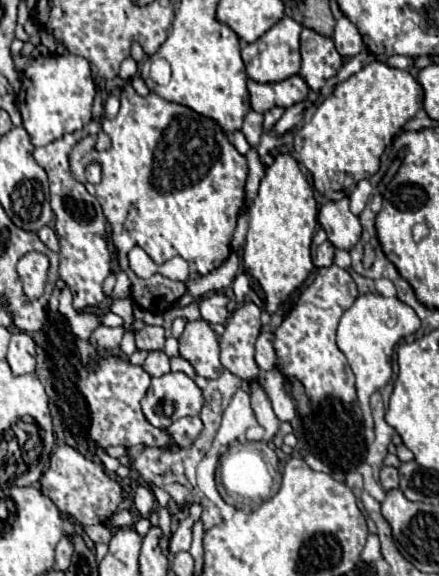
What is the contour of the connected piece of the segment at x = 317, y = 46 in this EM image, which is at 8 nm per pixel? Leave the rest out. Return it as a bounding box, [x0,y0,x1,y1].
[299,28,343,92]

